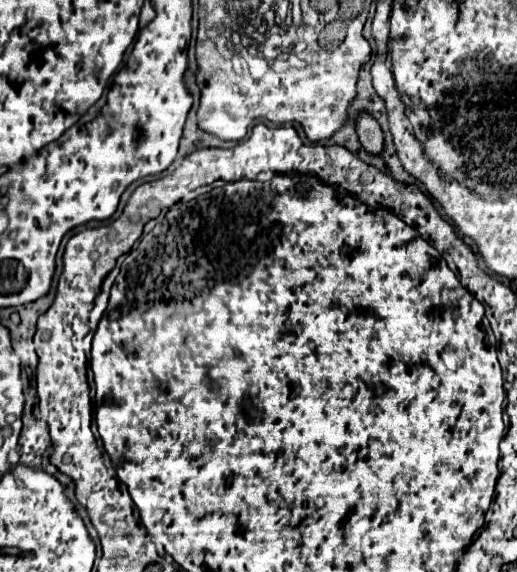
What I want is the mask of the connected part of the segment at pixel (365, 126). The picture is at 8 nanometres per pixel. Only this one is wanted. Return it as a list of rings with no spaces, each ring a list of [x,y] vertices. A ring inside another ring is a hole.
[[[362,111],[356,115],[356,133],[358,133],[358,139],[362,143],[362,147],[368,151],[368,153],[380,153],[382,151],[382,143],[384,143],[384,137],[382,137],[382,129],[378,125],[378,121]]]

